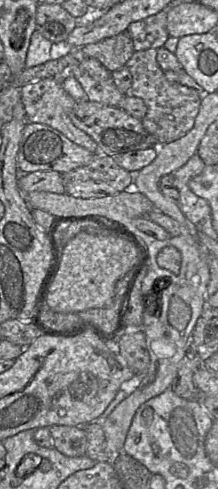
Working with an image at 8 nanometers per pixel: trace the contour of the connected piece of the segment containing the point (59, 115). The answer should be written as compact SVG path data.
M43 78L21 87L21 102L24 107L26 122L40 123L61 132L73 143L87 149L93 154L101 154L97 143L84 131L77 128L70 119L76 100L63 88L58 78Z

